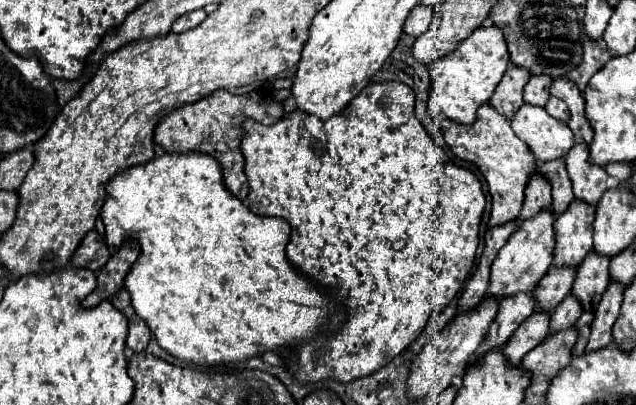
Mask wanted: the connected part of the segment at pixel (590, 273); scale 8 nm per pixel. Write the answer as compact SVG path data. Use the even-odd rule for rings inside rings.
M590 251L586 259L578 267L578 275L572 287L572 295L576 295L586 311L594 311L602 299L602 293L606 291L610 283L608 275L608 255L598 255L596 251Z

